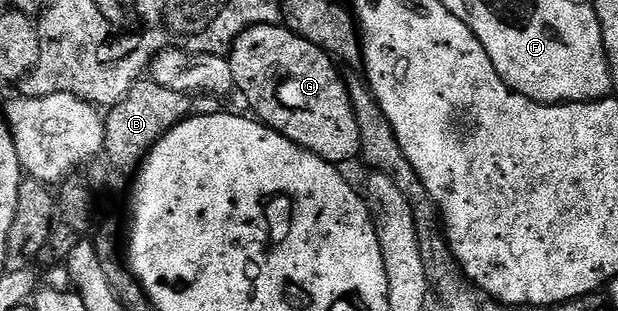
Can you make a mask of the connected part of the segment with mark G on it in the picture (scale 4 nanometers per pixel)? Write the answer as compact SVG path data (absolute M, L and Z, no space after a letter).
M259 24L247 28L232 43L230 59L235 91L244 95L245 102L257 112L253 113L261 124L267 124L299 148L337 166L344 166L347 160L355 156L357 159L361 155L362 137L358 134L358 118L354 118L354 106L344 85L341 69L327 52L280 24Z

